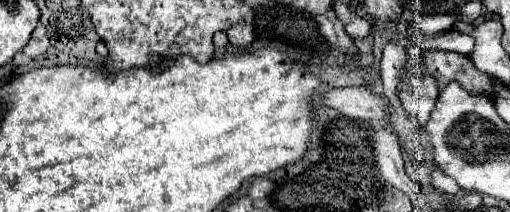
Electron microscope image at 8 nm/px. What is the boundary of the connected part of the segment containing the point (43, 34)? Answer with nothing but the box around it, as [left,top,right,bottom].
[23,26,49,58]

